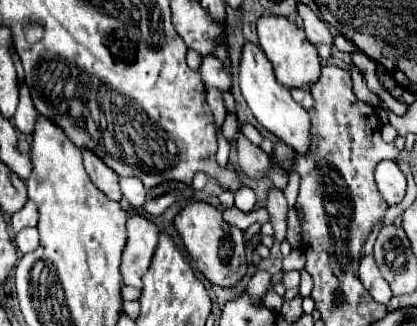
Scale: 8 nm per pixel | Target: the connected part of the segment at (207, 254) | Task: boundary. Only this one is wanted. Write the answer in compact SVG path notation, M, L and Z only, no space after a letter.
M192 201L180 209L174 217L174 227L182 239L186 253L196 263L198 271L216 285L232 287L246 273L246 255L244 255L244 235L236 225L224 221L222 211L206 201Z

